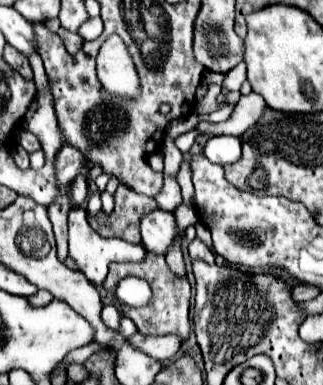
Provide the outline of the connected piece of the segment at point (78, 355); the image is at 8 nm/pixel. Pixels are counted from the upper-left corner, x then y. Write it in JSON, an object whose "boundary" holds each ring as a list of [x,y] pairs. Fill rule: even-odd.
{"boundary":[[[91,342],[91,344],[83,346],[83,348],[71,350],[71,352],[65,356],[63,364],[65,364],[65,366],[69,366],[71,362],[79,362],[79,364],[83,364],[83,362],[87,360],[87,356],[91,356],[91,354],[95,354],[95,352],[105,352],[105,350],[109,350],[109,346],[101,346],[101,344],[95,344],[95,342]]]}

